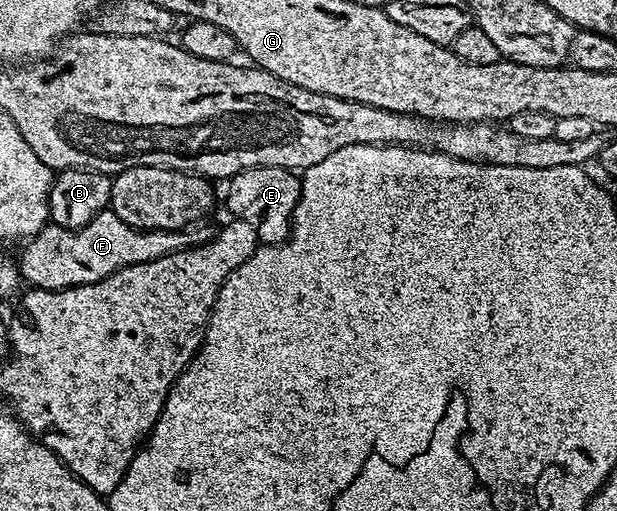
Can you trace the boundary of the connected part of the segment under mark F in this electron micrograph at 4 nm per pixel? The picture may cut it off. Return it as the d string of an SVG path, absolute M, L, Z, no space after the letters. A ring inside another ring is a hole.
M107 208L82 229L64 229L52 223L46 224L36 237L24 242L25 250L19 256L19 268L22 278L30 286L38 289L70 289L76 285L95 283L123 267L154 261L180 249L192 249L194 245L208 241L210 236L211 230L205 223L184 231L137 229L123 223L112 208Z

